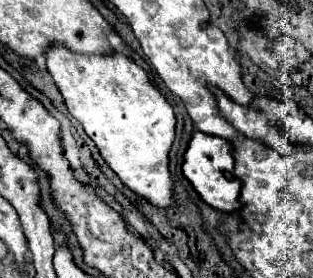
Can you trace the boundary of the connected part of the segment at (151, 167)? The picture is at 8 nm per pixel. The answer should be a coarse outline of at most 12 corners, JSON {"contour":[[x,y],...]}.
{"contour":[[45,52],[67,110],[135,194],[175,206],[175,114],[131,58]]}

